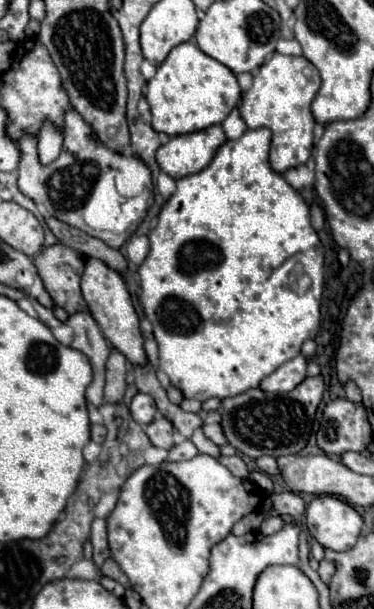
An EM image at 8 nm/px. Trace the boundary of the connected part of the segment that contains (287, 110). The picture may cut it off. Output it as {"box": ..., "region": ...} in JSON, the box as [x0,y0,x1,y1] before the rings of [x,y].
{"box":[239,53,321,173],"region":[[[275,53],[269,61],[265,61],[253,77],[253,85],[243,93],[239,113],[249,129],[267,127],[273,131],[271,141],[271,169],[283,173],[287,169],[305,165],[311,157],[313,149],[313,113],[311,101],[315,99],[321,87],[319,71],[305,57],[289,57]]]}

